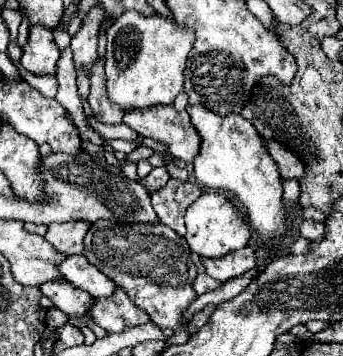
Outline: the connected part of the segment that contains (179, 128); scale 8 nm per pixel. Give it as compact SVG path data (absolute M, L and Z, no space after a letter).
M157 104L155 108L143 108L143 112L125 112L123 122L139 136L165 142L169 152L185 162L191 162L199 152L201 142L185 110L177 112L173 106Z

